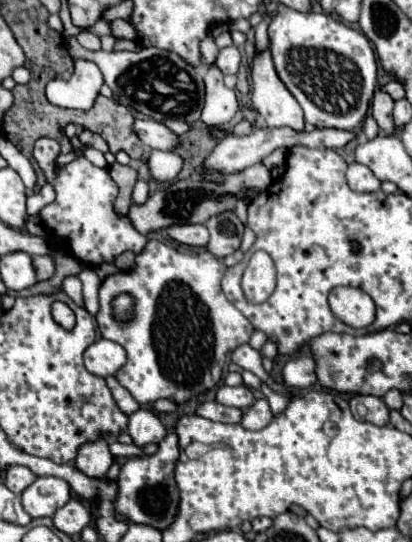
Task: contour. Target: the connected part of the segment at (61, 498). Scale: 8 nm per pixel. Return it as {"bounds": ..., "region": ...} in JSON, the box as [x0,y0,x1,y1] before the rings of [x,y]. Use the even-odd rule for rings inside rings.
{"bounds":[23,477,71,517],"region":[[[37,477],[23,491],[23,509],[33,517],[51,517],[71,499],[69,483],[59,477]]]}

